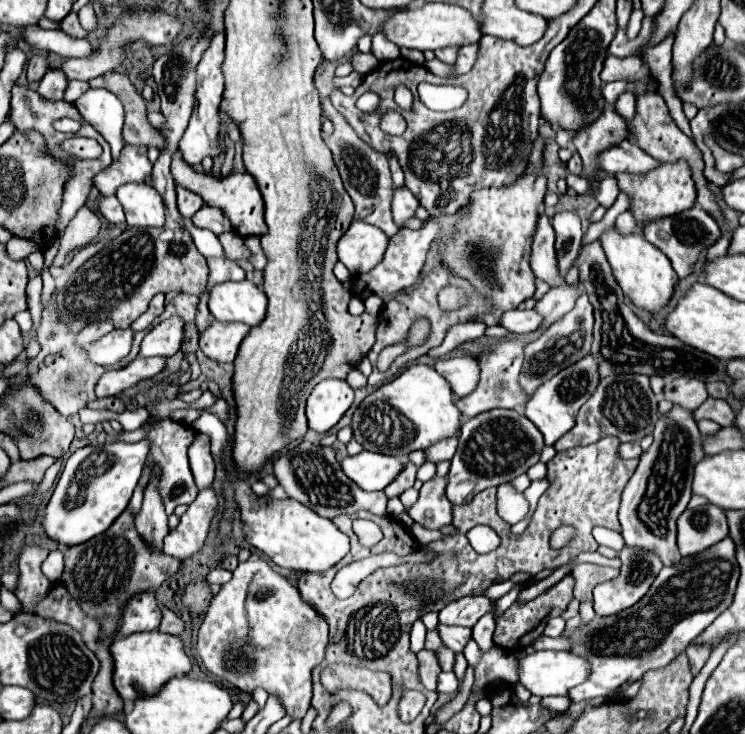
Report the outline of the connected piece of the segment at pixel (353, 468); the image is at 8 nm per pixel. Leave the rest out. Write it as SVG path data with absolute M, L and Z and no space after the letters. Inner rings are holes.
M362 450L356 456L346 456L340 460L340 464L344 474L362 490L384 490L404 468L400 458L368 450Z

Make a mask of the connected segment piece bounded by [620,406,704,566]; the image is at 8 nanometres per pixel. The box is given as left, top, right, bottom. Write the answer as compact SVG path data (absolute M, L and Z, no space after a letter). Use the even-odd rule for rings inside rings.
M674 406L664 420L656 424L654 444L640 456L640 464L622 492L620 524L626 544L656 552L664 566L680 562L682 558L676 546L676 518L686 510L692 496L692 468L704 458L700 442L692 412Z

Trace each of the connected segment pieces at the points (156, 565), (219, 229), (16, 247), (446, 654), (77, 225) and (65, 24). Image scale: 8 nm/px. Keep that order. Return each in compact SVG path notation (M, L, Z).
M128 510L122 512L122 516L102 536L96 536L86 544L66 548L64 562L66 568L62 574L62 582L80 602L86 614L100 618L102 628L108 634L114 632L120 608L130 596L144 590L156 590L180 568L180 560L164 556L162 552L152 550L142 542L134 528L134 516Z
M202 208L198 214L192 216L192 222L198 228L212 230L214 234L222 234L222 232L230 232L232 230L230 220L226 220L222 210L218 210L218 208Z
M10 238L10 242L6 244L6 248L8 248L8 254L10 254L10 258L18 258L18 260L24 260L28 254L32 254L32 252L38 252L40 250L40 246L34 242L34 240L24 240L24 238Z
M442 648L436 652L442 670L452 670L454 668L454 652L450 652L450 648Z
M84 206L68 224L64 236L60 238L60 252L54 258L54 266L62 266L66 260L66 254L70 254L72 250L78 250L90 244L96 238L98 230L100 230L98 216Z
M70 12L62 22L60 22L60 28L64 32L68 32L70 36L78 36L78 38L84 38L86 32L82 30L82 26L78 24L78 14L76 12Z

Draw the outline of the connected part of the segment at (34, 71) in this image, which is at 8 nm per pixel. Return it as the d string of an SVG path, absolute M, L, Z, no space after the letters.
M34 54L28 64L26 64L26 72L28 72L28 82L38 82L48 70L50 70L50 62L48 62L48 56L40 56L40 54Z

